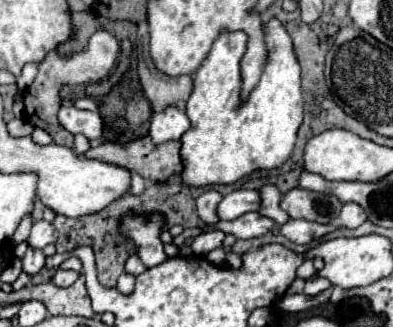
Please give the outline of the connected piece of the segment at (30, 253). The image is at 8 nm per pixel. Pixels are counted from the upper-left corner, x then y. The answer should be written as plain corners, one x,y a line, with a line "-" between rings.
28,245
26,249
26,255
22,259
22,269
28,273
28,275
36,275
42,267
44,267
44,253
40,249
34,249

